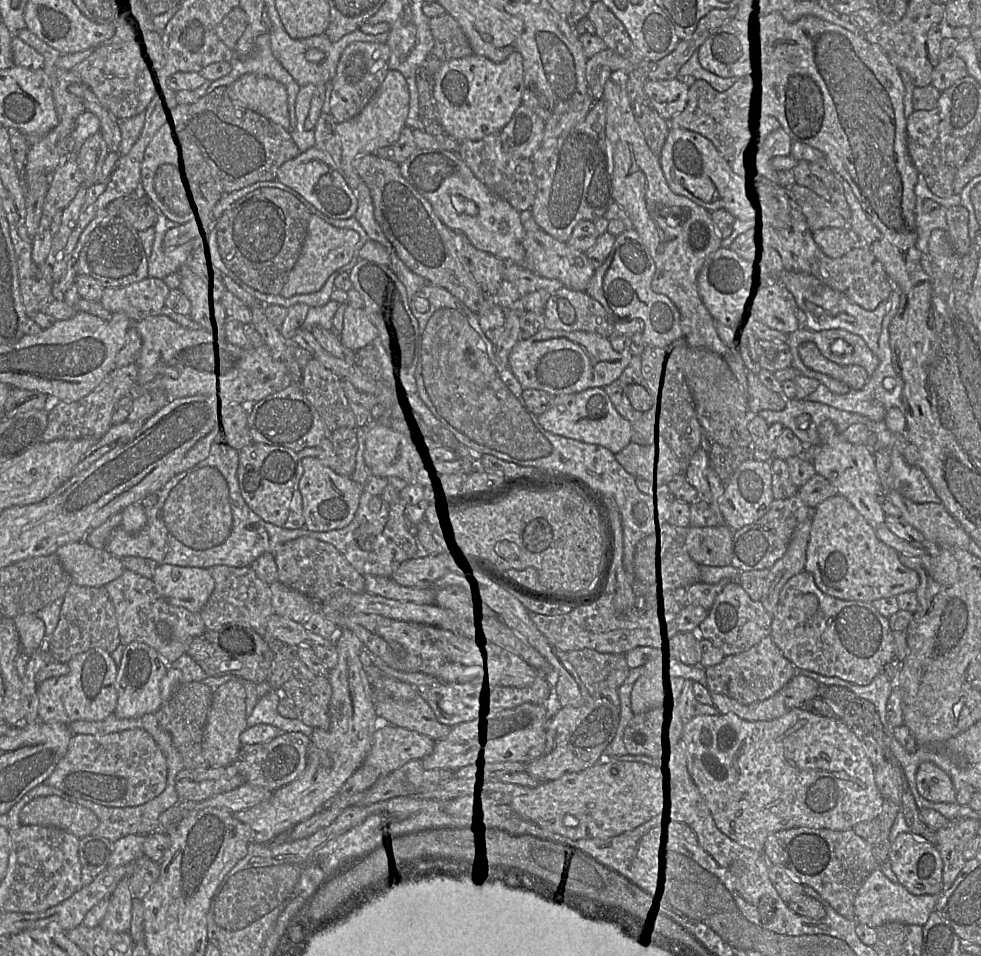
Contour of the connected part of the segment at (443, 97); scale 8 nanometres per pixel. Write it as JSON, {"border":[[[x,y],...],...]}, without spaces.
{"border":[[[512,53],[501,63],[472,54],[444,63],[434,74],[433,96],[447,135],[458,142],[480,140],[500,133],[522,104],[525,89],[523,58]]]}

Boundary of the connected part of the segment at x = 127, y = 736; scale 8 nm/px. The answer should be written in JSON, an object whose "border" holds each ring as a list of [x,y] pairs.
{"border":[[[142,728],[106,735],[76,734],[66,755],[43,783],[71,797],[107,807],[139,806],[165,789],[167,761],[153,737]]]}

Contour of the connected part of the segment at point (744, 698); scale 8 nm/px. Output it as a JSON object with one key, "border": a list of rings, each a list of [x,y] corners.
{"border":[[[771,636],[739,654],[726,656],[719,664],[704,667],[707,687],[711,693],[720,693],[742,704],[752,704],[766,700],[781,689],[799,670],[788,660],[774,643]]]}

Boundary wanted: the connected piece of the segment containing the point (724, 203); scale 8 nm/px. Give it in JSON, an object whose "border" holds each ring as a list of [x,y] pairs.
{"border":[[[670,127],[659,160],[665,179],[674,193],[687,197],[709,212],[725,209],[735,218],[753,222],[762,228],[787,230],[786,223],[780,220],[780,206],[776,204],[776,217],[774,201],[759,189],[756,194],[762,201],[754,201],[753,182],[748,176],[734,172],[714,144],[700,133],[682,127]]]}

